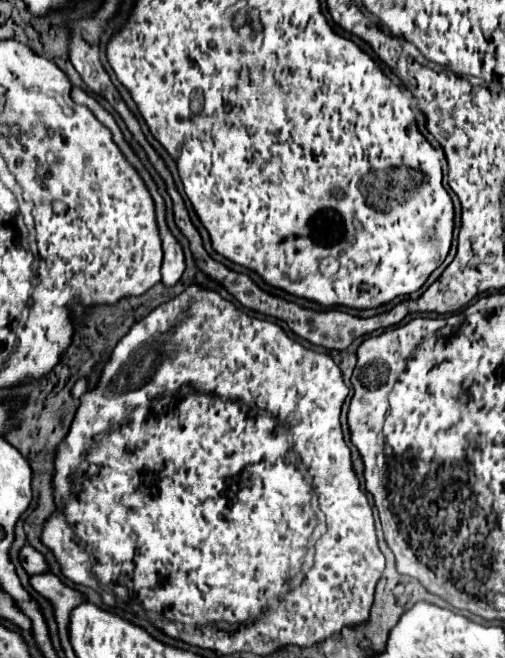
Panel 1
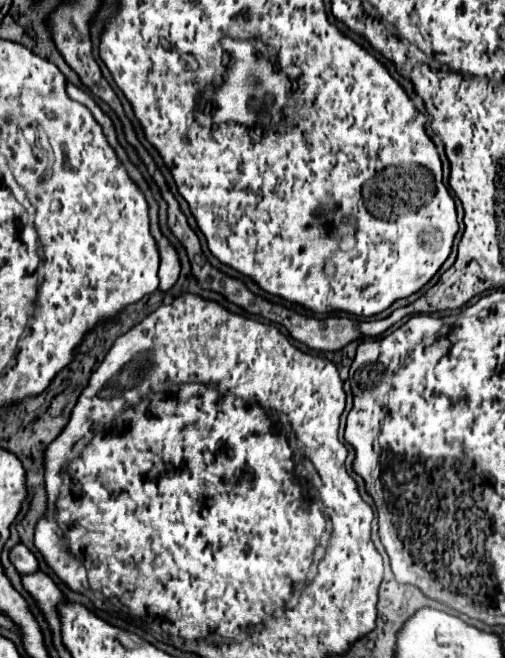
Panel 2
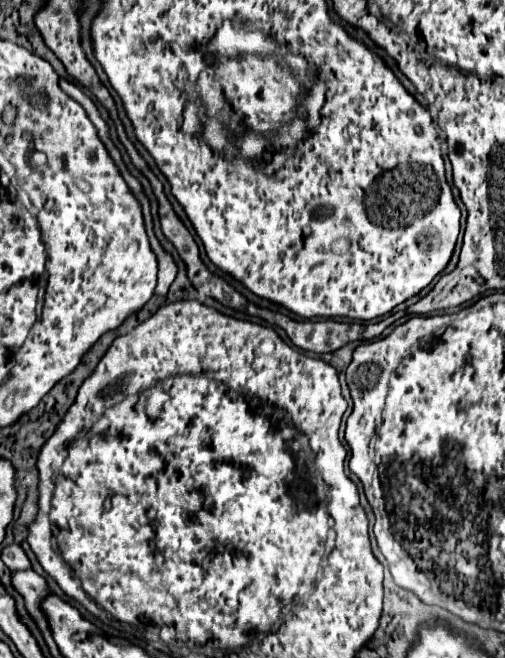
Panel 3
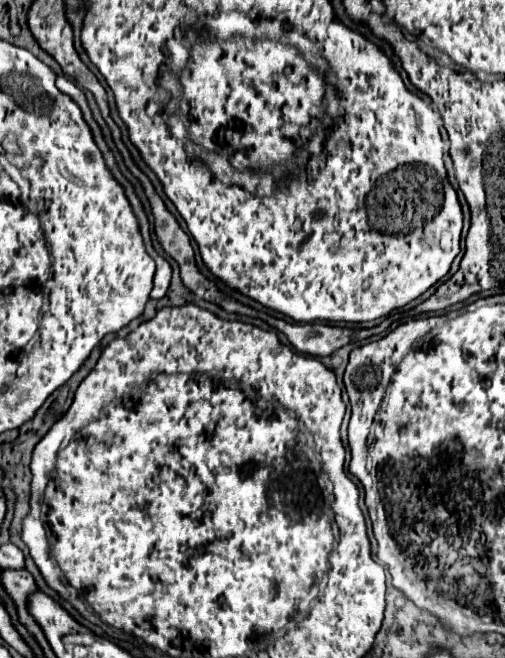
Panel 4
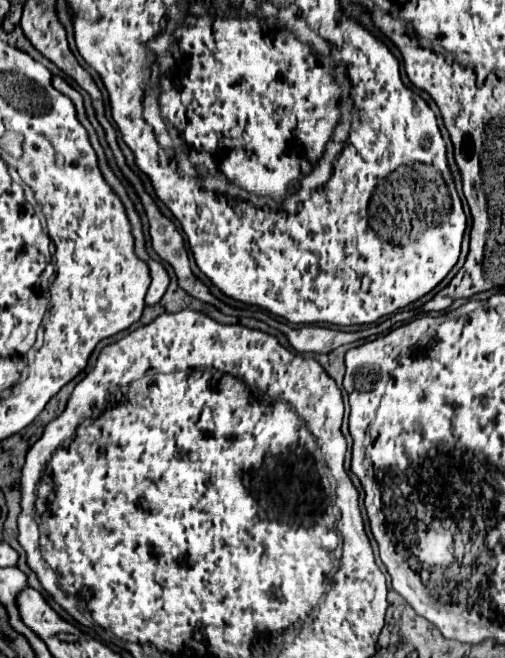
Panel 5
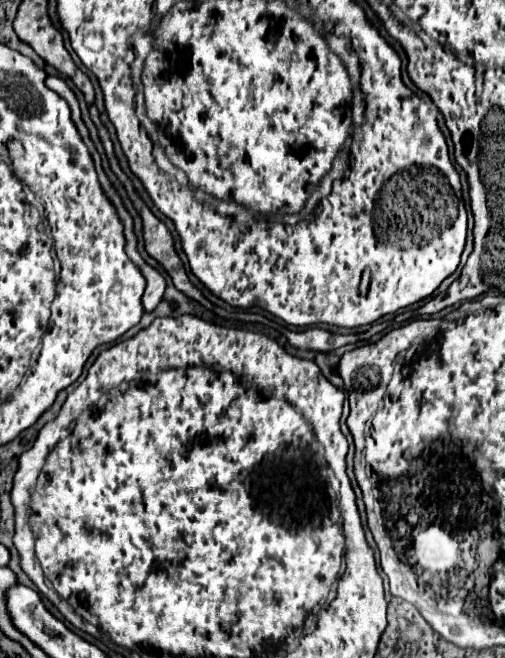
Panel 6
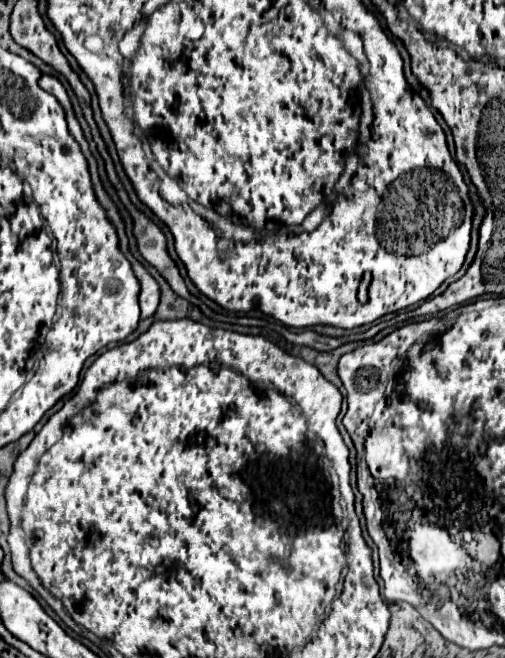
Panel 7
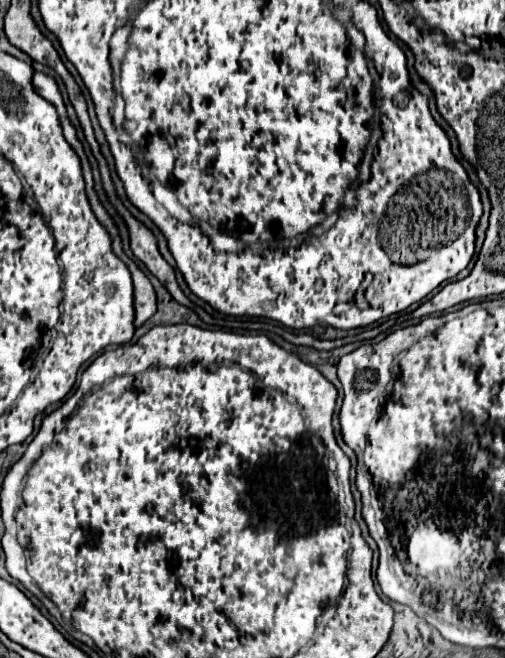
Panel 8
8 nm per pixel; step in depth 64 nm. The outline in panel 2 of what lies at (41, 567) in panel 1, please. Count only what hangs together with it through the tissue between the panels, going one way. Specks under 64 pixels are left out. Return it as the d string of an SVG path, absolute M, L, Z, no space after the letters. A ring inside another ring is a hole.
M16 544L14 548L10 548L8 558L20 574L32 574L38 570L38 560L34 558L34 554L24 544Z

